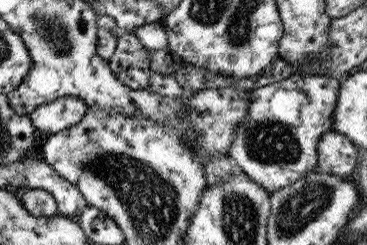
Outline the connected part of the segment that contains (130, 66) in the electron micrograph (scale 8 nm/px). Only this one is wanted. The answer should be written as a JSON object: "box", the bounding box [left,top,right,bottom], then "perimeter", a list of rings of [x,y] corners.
{"box":[107,32,150,90],"perimeter":[[[122,32],[116,40],[115,50],[107,59],[110,71],[133,90],[147,89],[150,59],[134,33]]]}

